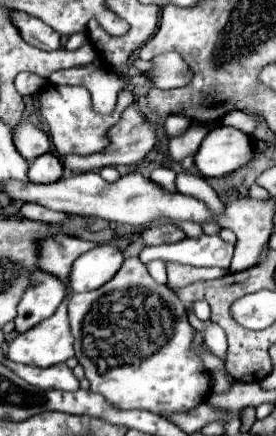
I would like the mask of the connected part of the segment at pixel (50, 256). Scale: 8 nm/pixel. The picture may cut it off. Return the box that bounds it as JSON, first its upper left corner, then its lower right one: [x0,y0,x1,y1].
[39,234,97,290]

